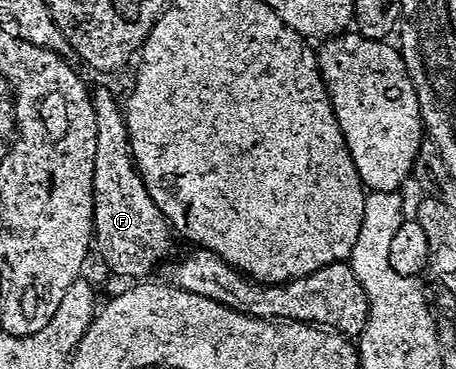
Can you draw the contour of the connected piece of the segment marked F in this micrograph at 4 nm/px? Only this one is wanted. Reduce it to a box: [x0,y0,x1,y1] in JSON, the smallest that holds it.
[92,88,172,276]

